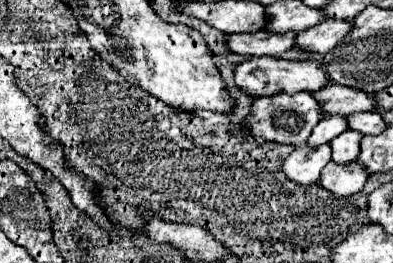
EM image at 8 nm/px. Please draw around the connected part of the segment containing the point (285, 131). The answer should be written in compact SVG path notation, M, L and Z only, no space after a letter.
M280 91L276 95L256 97L252 103L252 113L246 117L244 127L234 129L234 135L242 139L248 131L252 131L252 135L260 143L276 141L276 143L292 143L298 147L298 145L304 145L308 141L308 137L312 135L312 129L318 125L322 115L324 115L322 105L312 97L312 93L300 91L296 95L288 95L288 93Z

